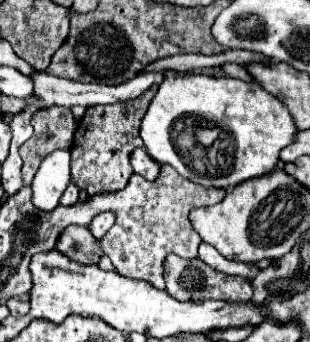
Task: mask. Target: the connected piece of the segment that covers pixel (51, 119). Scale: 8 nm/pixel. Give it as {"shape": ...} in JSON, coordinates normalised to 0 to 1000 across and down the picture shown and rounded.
{"shape":[[[165,310],[132,316],[100,345],[100,368],[113,374],[100,409],[87,409],[61,450],[74,462],[74,526],[100,538],[126,480],[145,456],[190,433],[229,433],[229,409],[242,392],[242,345],[223,316]]]}

